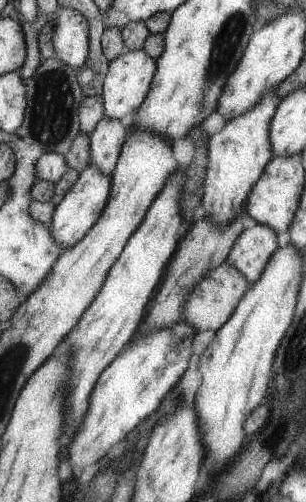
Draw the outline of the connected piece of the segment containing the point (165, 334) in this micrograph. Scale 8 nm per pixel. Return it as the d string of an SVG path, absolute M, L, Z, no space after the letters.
M181 321L173 328L163 329L152 335L137 335L127 349L113 361L101 375L97 386L93 389L91 406L84 418L83 425L77 431L76 437L68 448L68 463L72 468L74 477L79 478L89 466L99 464L111 454L117 445L129 438L129 433L137 430L137 426L149 418L149 414L155 413L165 400L165 396L173 391L176 384L183 378L183 374L189 368L191 356L193 356L193 336L197 333L196 328Z

